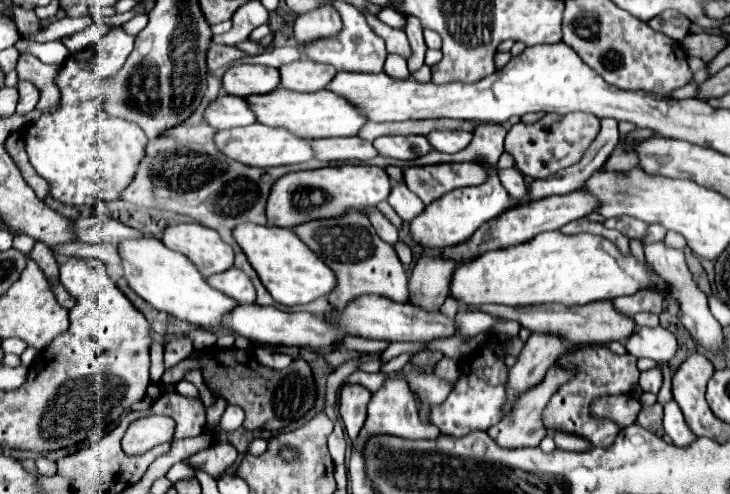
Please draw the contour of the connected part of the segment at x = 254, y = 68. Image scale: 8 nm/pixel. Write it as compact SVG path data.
M232 65L224 77L224 91L238 97L250 97L270 93L280 85L280 73L274 67L264 65Z

